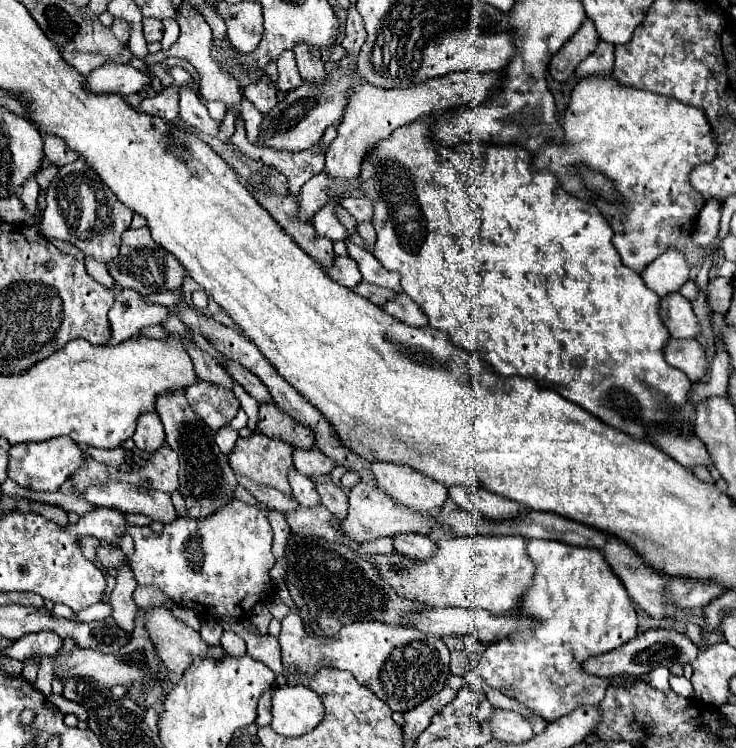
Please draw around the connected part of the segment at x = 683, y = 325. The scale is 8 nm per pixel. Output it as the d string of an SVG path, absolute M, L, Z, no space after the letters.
M680 292L660 298L660 316L674 338L696 338L700 334L692 304Z

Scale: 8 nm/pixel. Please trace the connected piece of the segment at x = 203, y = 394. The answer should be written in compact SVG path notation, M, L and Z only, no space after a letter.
M204 380L190 384L186 388L186 398L188 398L192 410L212 430L226 426L236 416L236 412L240 410L240 402L236 400L232 390L218 388L216 384L206 384Z

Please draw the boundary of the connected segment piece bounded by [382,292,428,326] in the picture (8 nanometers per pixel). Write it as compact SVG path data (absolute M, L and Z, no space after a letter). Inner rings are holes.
M400 292L394 300L388 300L382 306L382 310L388 312L390 316L394 316L396 320L400 320L404 324L410 324L410 326L426 326L428 324L426 314L422 314L418 304L414 300L410 300L404 292Z

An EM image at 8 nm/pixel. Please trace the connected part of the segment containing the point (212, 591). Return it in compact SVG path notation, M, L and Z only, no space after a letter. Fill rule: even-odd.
M234 498L226 508L202 520L178 518L160 534L150 526L128 526L120 548L130 560L138 584L162 588L174 602L196 608L206 618L236 616L248 618L252 606L272 588L268 576L274 566L272 528L266 512Z

